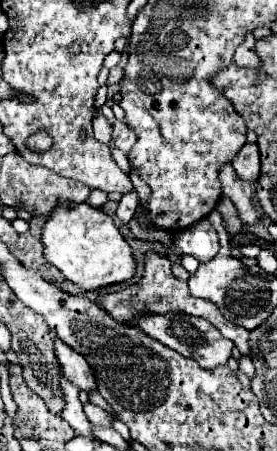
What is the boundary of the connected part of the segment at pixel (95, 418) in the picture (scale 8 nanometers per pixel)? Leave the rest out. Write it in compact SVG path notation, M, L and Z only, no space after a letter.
M88 402L88 404L84 406L84 414L86 414L86 418L88 418L92 424L96 424L96 426L112 428L112 424L114 424L114 418L112 418L108 412L104 412L102 408L94 406L92 402Z

